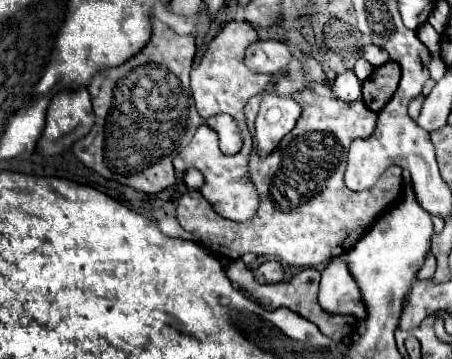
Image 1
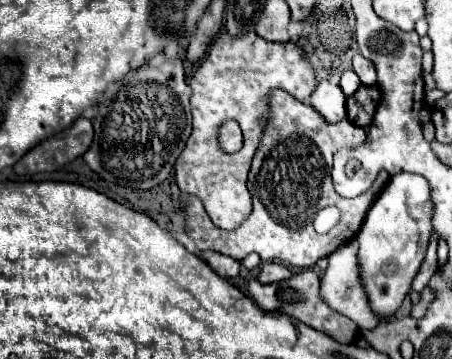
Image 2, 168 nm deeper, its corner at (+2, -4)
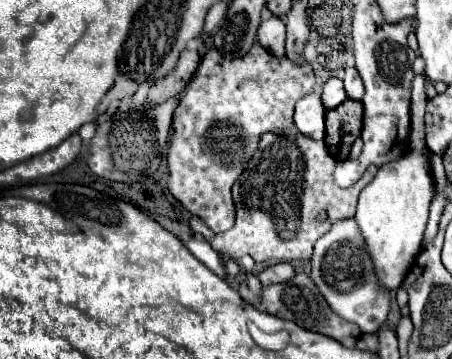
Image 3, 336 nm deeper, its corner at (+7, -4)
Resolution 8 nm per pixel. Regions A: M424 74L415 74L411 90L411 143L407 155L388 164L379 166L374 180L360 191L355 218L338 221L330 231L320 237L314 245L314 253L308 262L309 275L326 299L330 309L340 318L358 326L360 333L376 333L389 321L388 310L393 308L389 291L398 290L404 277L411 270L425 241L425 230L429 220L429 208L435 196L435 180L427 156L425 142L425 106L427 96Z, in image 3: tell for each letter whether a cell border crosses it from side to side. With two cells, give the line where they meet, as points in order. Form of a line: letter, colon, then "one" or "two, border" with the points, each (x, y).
A: two, border (355, 218), (377, 283), (389, 290)

